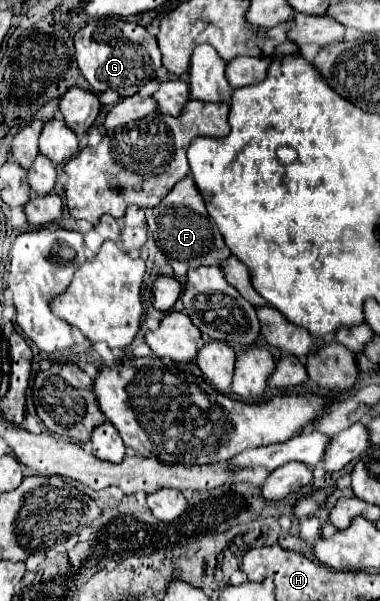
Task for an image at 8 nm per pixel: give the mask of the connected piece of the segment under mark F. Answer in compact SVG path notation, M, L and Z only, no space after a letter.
M186 175L182 181L178 181L168 193L168 197L164 197L164 201L154 207L154 219L150 219L148 225L156 245L168 257L168 263L178 277L186 275L186 271L192 267L220 265L220 261L230 255L230 249L222 241L216 223L208 217L204 199L200 197L192 175Z

